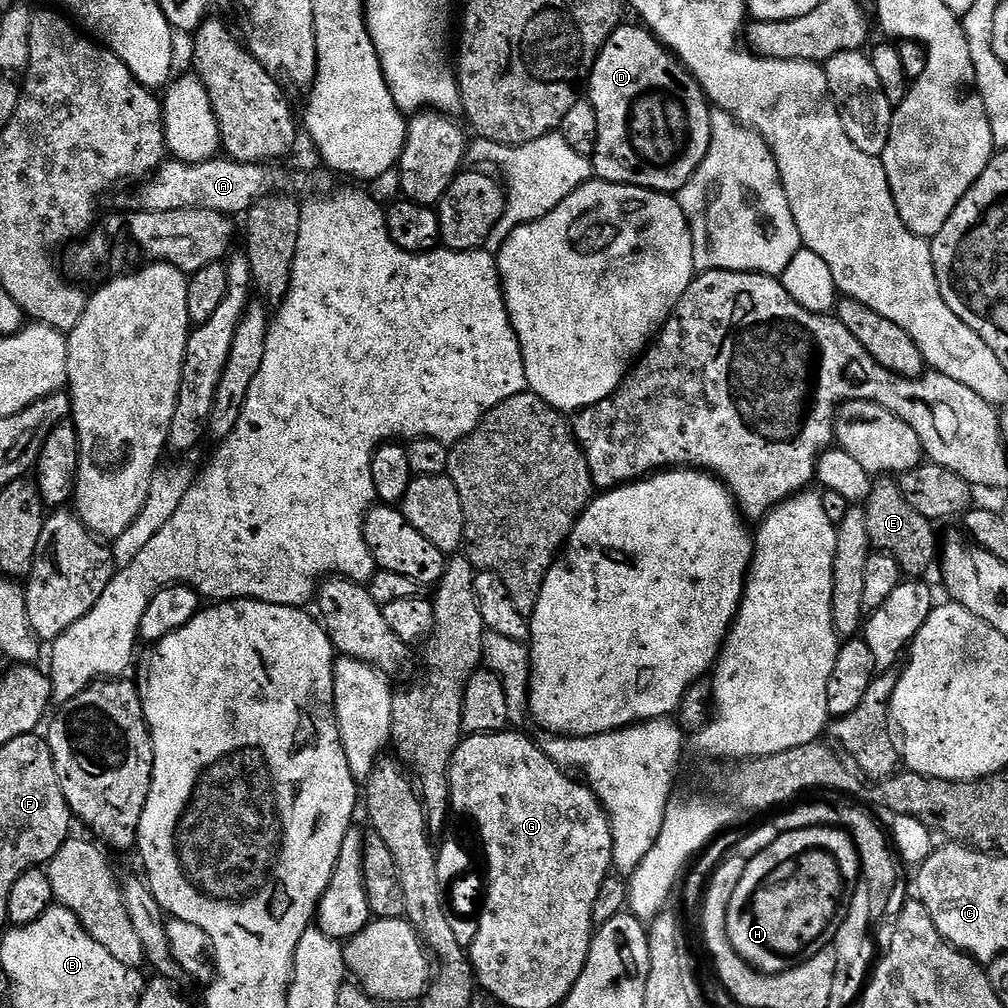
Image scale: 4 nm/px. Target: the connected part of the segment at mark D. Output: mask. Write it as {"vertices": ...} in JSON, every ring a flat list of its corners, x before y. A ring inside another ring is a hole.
{"vertices":[[621,23,620,27,614,30,614,34,610,34,606,46,600,51,598,58,594,62,594,70,589,76,586,85,587,99,591,100,594,110,598,114,598,146,590,159,595,175,606,182,611,184,633,184,639,188,650,188,653,192,676,194,686,186,686,182,690,182,690,178,698,170,702,158,706,158,706,150,710,146,710,138,712,137,710,101,705,96,704,91,701,90,698,81,693,78,692,73,647,28,639,23,636,23,637,25,628,23]]}

